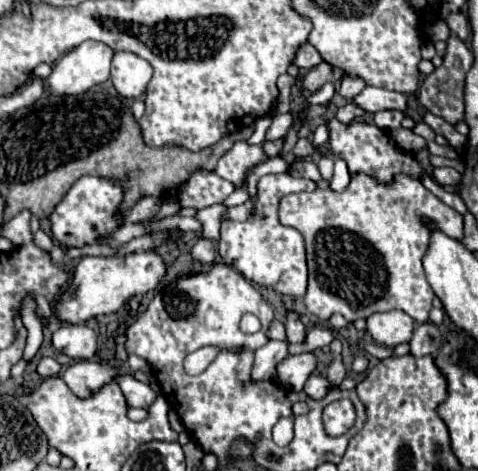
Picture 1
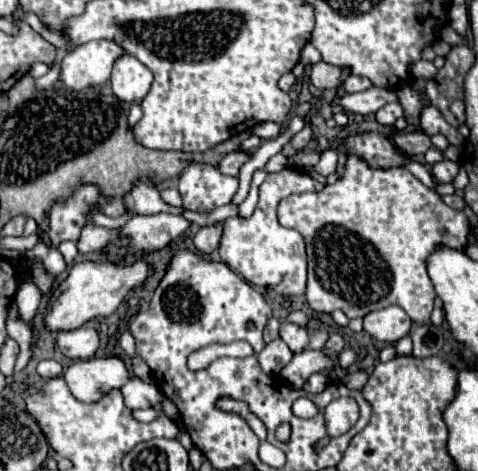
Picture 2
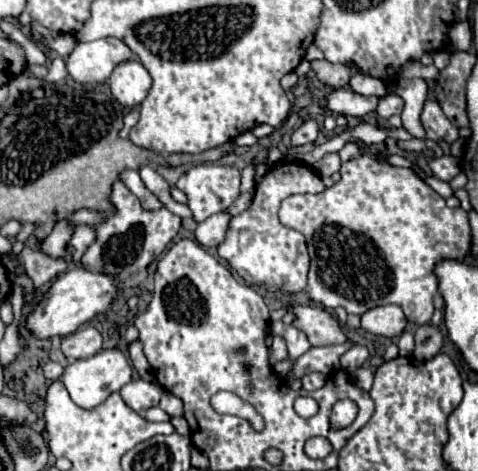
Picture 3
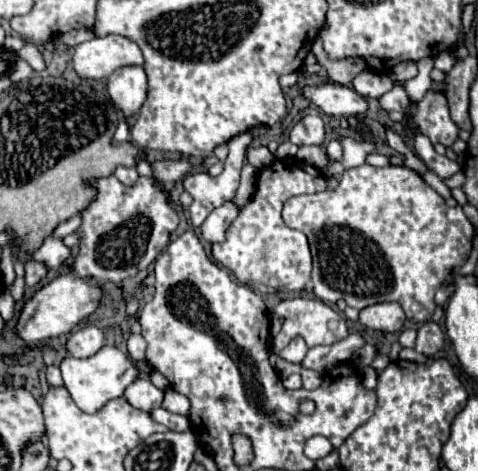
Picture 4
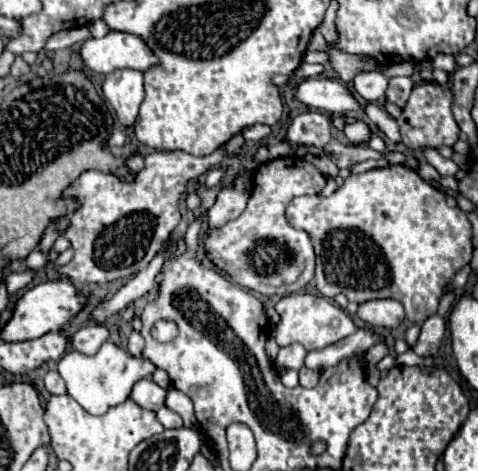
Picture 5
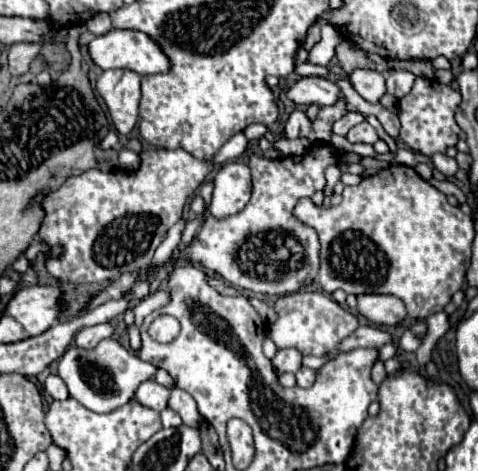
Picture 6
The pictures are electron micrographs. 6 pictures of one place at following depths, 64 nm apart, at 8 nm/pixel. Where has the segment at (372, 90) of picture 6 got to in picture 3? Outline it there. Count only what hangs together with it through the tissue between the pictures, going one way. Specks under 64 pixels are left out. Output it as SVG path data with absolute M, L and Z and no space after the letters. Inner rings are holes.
M354 74L350 78L348 86L350 86L350 90L364 94L364 96L384 96L390 92L390 84L386 84L378 78L372 78L372 76L364 76L364 74Z

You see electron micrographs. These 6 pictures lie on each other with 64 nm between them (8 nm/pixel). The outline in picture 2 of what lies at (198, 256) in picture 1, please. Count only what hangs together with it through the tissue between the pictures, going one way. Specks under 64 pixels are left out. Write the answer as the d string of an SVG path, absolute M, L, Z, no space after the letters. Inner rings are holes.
M216 224L212 228L200 228L200 232L194 236L194 248L198 254L208 256L212 254L212 250L218 248L220 244L220 236L222 236L222 224Z

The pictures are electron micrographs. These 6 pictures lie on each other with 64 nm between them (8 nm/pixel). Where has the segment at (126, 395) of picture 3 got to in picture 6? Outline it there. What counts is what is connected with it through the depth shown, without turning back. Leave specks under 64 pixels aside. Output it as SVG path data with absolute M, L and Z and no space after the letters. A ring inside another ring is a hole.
M146 380L138 386L136 390L136 400L146 406L146 408L152 408L152 410L164 410L168 406L168 398L170 398L170 390L160 386L156 380Z

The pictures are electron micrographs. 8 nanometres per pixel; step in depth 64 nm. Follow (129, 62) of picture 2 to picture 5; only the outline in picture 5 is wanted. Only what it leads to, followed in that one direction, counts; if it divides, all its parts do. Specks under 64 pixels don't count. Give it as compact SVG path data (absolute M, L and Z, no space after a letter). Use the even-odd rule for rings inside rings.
M116 70L106 76L102 84L106 100L116 110L118 120L124 126L134 124L138 116L138 108L144 100L144 82L142 72L136 70Z

